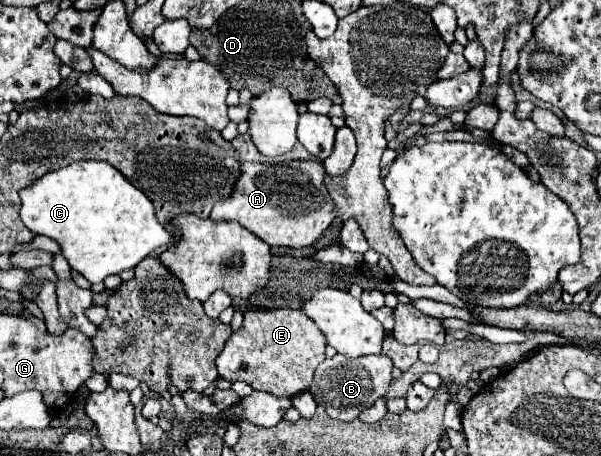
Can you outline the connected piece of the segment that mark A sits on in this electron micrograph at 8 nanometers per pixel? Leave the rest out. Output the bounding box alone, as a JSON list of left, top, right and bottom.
[210,161,334,247]

